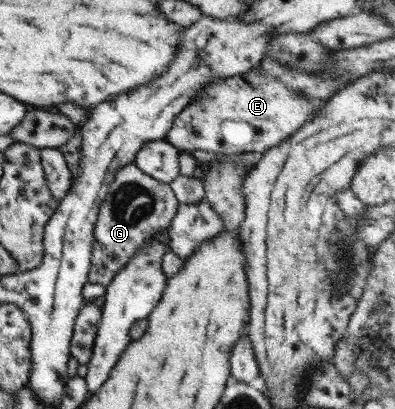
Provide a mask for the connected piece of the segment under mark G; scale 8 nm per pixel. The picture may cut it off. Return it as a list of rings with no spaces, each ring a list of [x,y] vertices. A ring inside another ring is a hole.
[[[133,163],[119,167],[108,183],[106,195],[99,203],[97,218],[93,229],[93,242],[91,245],[90,267],[87,273],[87,282],[95,285],[102,285],[104,288],[112,276],[123,268],[123,265],[143,248],[147,241],[154,237],[156,232],[163,232],[168,229],[171,219],[177,210],[177,199],[168,184],[162,184],[152,177],[145,175]]]

